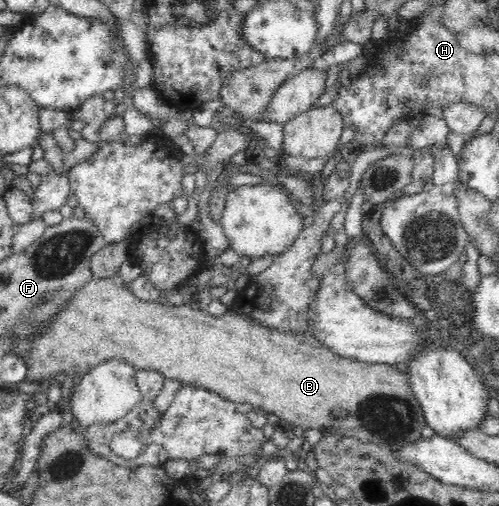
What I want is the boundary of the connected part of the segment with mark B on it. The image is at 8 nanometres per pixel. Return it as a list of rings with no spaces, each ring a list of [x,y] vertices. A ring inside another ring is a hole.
[[[98,277],[92,278],[87,282],[88,286],[84,286],[84,290],[80,290],[80,294],[76,294],[76,298],[72,300],[72,306],[68,310],[64,310],[64,314],[60,314],[60,318],[56,318],[56,322],[52,322],[52,330],[48,330],[48,334],[44,334],[44,338],[36,337],[34,340],[34,349],[31,350],[32,356],[26,358],[25,364],[27,365],[27,379],[28,382],[50,382],[58,374],[70,375],[74,373],[75,385],[81,382],[81,379],[98,363],[108,361],[112,358],[122,358],[128,360],[132,366],[136,369],[154,369],[166,379],[180,380],[180,383],[185,385],[202,386],[222,398],[228,401],[234,402],[237,405],[249,403],[253,405],[254,409],[257,409],[264,414],[276,414],[280,422],[288,424],[294,424],[299,430],[307,428],[316,429],[321,431],[322,434],[336,434],[340,438],[356,438],[357,441],[362,443],[374,443],[379,447],[389,447],[396,451],[403,448],[404,445],[422,440],[422,428],[428,425],[426,417],[424,417],[424,409],[416,399],[416,395],[412,393],[411,379],[408,374],[404,372],[398,372],[396,368],[392,368],[390,365],[377,365],[370,364],[368,362],[361,362],[360,360],[350,359],[342,355],[336,355],[334,350],[330,350],[323,342],[320,342],[315,336],[301,335],[296,333],[280,333],[276,331],[270,331],[270,329],[264,328],[262,325],[256,324],[256,321],[248,320],[248,317],[240,316],[238,313],[234,313],[227,310],[223,315],[215,317],[208,313],[207,310],[195,309],[192,304],[186,305],[172,305],[165,303],[146,302],[140,300],[132,294],[132,292],[126,289],[126,286],[121,284],[117,278],[104,278]]]

